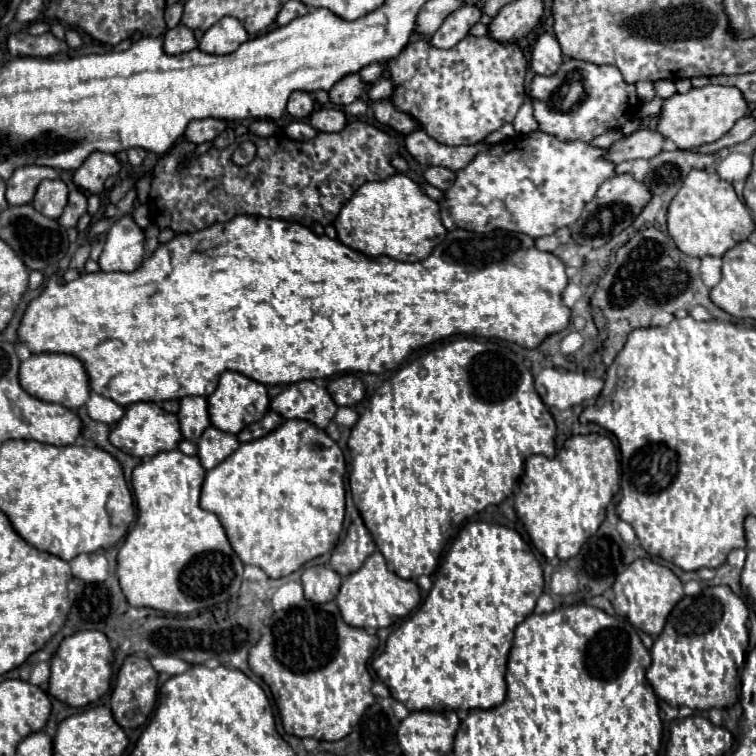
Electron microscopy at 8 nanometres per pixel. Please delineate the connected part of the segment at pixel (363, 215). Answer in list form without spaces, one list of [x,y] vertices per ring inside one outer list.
[[[396,173],[386,181],[364,183],[342,207],[334,227],[344,245],[368,257],[386,255],[396,261],[410,263],[426,259],[430,251],[446,237],[446,227],[438,215],[438,203],[432,201],[418,183],[402,173]]]

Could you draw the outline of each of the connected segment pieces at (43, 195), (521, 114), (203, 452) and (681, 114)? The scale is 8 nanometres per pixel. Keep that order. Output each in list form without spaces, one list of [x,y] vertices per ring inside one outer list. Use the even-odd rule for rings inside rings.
[[[44,179],[34,195],[32,207],[42,211],[42,215],[50,219],[58,219],[68,201],[68,187],[62,179]]]
[[[526,97],[524,105],[520,107],[516,119],[514,119],[514,129],[518,135],[530,135],[530,131],[536,131],[538,129],[538,123],[532,115],[532,105],[530,105],[530,97]]]
[[[208,427],[198,441],[198,459],[204,469],[216,467],[232,451],[238,449],[238,439],[232,433],[224,433],[216,427]]]
[[[706,85],[664,99],[656,129],[664,139],[676,143],[678,149],[694,149],[702,143],[712,143],[720,139],[724,133],[732,129],[732,125],[740,117],[746,115],[746,111],[748,111],[748,103],[744,101],[742,93],[736,87]]]

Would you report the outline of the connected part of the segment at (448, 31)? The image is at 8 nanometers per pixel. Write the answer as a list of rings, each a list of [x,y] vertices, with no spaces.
[[[462,5],[454,15],[448,15],[442,23],[442,27],[432,35],[430,43],[438,49],[450,49],[454,47],[460,39],[468,35],[468,29],[478,23],[482,17],[482,11],[476,5]]]

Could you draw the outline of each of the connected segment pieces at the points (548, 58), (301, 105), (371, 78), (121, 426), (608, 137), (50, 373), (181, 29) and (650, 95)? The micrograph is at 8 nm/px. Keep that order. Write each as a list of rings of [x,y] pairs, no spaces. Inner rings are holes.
[[[542,33],[532,49],[532,69],[538,75],[552,75],[562,63],[562,49],[552,33]]]
[[[294,91],[288,99],[288,113],[296,119],[306,119],[310,115],[310,111],[314,109],[314,101],[312,95],[306,91]]]
[[[372,63],[370,67],[364,67],[360,71],[364,83],[376,83],[386,73],[386,63]]]
[[[140,401],[140,403],[132,403],[126,407],[122,419],[110,429],[108,437],[114,447],[118,447],[120,451],[124,451],[128,455],[152,457],[158,451],[176,449],[178,441],[182,439],[182,433],[180,433],[180,423],[178,423],[176,415],[166,413],[160,405],[156,405],[152,401]]]
[[[611,129],[606,131],[604,134],[594,138],[590,145],[594,147],[600,147],[604,149],[608,149],[613,143],[620,140],[624,135],[622,132],[618,132],[617,129]]]
[[[38,353],[38,355],[30,355],[30,359],[22,361],[20,385],[32,397],[48,401],[48,403],[64,405],[66,409],[82,407],[90,395],[88,375],[84,371],[84,365],[76,357],[62,355],[62,353]]]
[[[176,25],[174,29],[168,29],[164,35],[164,51],[168,55],[180,55],[186,53],[190,49],[194,49],[198,43],[194,39],[194,33],[184,27],[184,25]]]
[[[640,81],[640,83],[636,85],[636,89],[638,89],[638,97],[640,97],[642,101],[652,101],[652,99],[656,97],[654,83],[650,83],[650,81]]]

